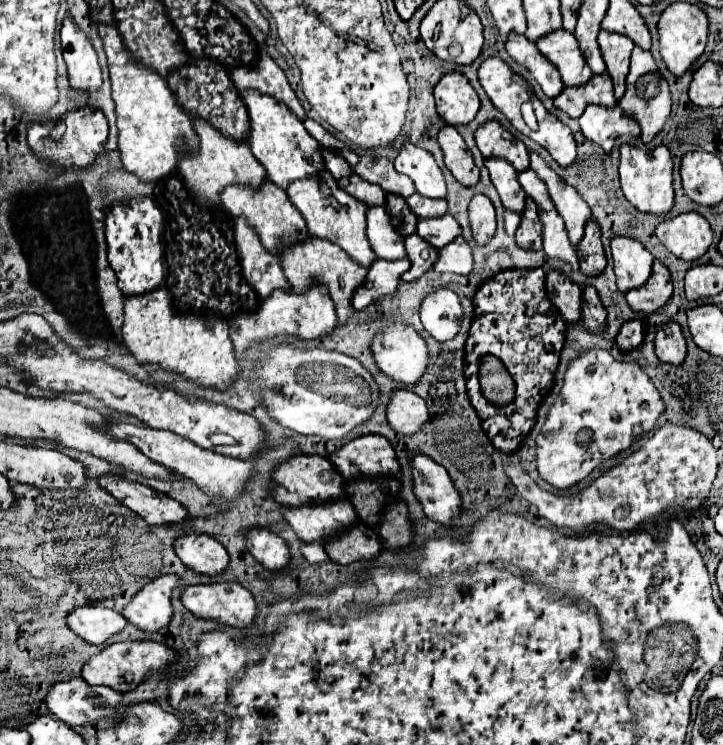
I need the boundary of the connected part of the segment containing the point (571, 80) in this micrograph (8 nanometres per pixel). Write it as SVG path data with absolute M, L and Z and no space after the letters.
M558 28L556 32L542 36L536 46L552 64L556 64L564 86L582 86L592 78L592 70L588 68L574 34Z

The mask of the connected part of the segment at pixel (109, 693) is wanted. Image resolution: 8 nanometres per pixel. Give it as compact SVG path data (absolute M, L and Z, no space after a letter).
M82 676L52 684L46 694L50 714L68 726L78 726L104 716L114 716L120 708L122 694L108 686L92 686Z

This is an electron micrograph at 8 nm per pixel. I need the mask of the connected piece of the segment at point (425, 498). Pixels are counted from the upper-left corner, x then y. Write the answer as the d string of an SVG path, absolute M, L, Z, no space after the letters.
M426 454L412 458L414 494L420 500L428 518L440 524L450 524L460 514L460 494L456 492L444 466L436 464Z

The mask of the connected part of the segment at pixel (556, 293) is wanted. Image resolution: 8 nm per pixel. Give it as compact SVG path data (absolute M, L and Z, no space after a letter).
M548 272L546 274L546 292L550 302L560 310L562 318L570 324L576 324L580 320L580 304L582 304L582 288L568 280L562 272Z

